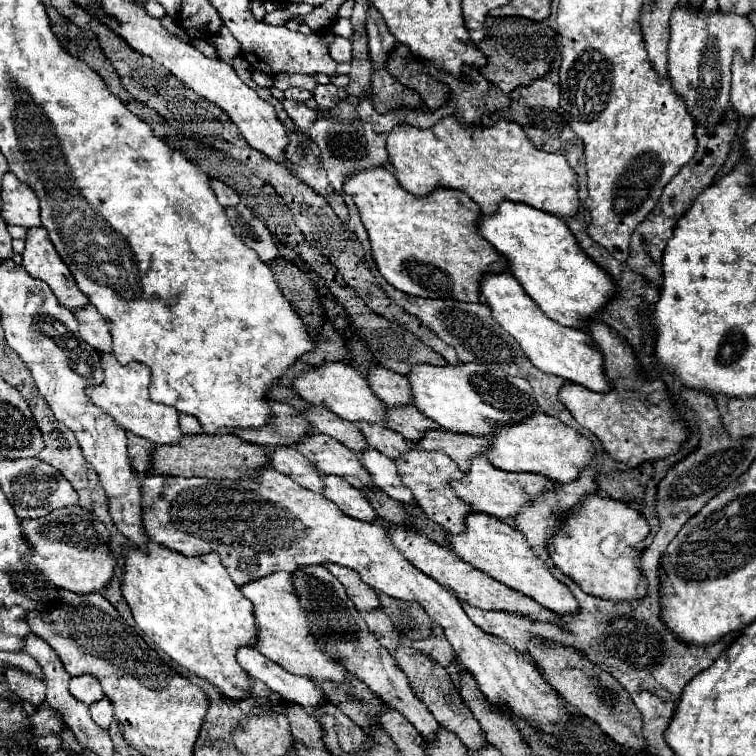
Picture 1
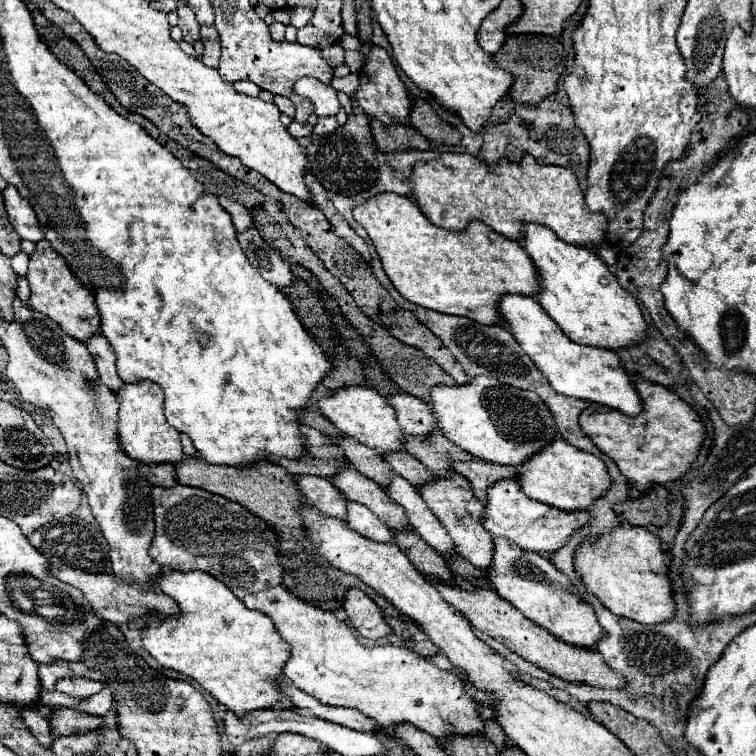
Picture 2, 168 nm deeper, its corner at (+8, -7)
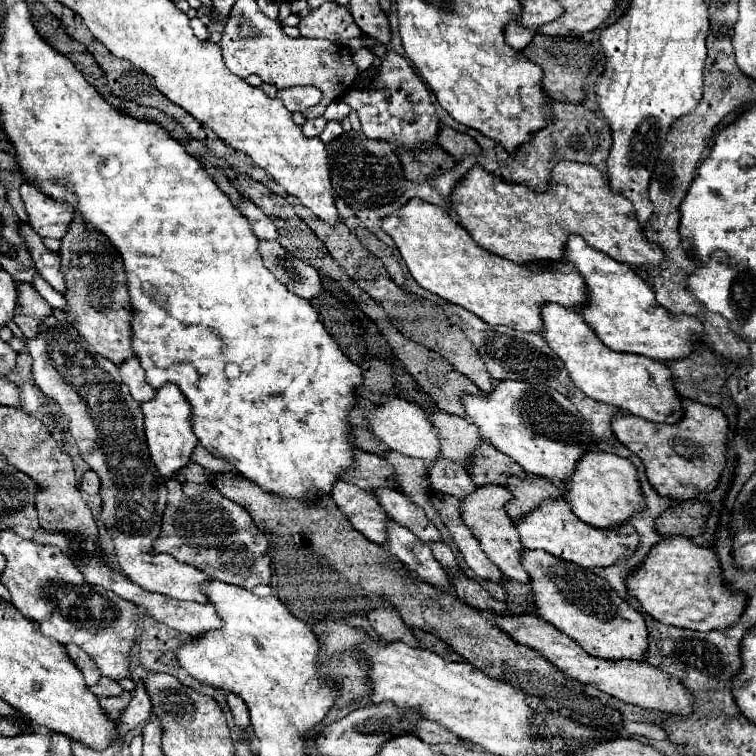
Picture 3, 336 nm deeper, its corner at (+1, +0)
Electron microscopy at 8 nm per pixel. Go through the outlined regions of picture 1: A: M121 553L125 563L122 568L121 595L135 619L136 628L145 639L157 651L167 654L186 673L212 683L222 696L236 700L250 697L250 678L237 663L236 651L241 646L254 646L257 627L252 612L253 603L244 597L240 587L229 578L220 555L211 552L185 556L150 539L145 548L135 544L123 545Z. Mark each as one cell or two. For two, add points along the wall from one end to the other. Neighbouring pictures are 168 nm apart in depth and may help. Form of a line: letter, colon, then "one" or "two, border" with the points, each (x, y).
A: one

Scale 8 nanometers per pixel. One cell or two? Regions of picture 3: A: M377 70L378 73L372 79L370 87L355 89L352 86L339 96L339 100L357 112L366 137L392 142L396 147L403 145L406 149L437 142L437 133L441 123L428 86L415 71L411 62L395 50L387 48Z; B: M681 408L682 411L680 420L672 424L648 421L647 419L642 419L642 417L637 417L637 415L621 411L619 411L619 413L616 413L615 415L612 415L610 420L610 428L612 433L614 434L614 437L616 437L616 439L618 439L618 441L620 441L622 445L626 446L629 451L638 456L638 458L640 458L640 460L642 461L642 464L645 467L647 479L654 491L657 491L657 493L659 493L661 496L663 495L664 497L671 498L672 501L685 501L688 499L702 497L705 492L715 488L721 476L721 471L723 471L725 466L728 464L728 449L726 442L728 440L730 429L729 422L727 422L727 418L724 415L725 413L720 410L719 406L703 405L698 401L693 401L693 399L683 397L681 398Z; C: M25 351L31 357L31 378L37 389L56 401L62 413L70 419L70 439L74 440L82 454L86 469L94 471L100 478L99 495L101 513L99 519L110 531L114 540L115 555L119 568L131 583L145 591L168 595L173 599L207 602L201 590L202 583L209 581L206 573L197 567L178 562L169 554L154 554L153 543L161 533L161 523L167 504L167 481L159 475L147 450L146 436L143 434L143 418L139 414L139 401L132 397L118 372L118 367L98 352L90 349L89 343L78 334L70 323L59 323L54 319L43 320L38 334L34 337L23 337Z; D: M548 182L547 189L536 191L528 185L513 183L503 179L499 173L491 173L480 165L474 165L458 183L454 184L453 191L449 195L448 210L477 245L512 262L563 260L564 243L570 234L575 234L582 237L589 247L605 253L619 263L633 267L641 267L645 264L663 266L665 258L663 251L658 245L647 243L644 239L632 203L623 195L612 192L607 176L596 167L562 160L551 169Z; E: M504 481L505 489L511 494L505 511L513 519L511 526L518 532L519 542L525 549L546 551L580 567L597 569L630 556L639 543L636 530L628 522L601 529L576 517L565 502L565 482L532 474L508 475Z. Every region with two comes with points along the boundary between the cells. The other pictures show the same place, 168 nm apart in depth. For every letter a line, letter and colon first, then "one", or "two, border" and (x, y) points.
A: one
B: one
C: one
D: one
E: two, border (563, 497), (561, 495), (546, 497), (536, 506), (531, 507), (513, 520)

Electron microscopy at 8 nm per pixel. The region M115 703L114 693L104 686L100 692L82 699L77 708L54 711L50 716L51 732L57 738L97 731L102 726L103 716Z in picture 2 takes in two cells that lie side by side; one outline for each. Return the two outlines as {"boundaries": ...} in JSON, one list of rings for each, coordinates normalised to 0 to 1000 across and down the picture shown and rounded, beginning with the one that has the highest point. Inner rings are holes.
{"boundaries":[[[[138,907],[132,915],[108,925],[104,934],[102,934],[102,937],[99,935],[98,939],[136,948],[151,935],[152,930],[151,917],[147,911],[142,911],[142,909]]],[[[79,937],[66,947],[67,968],[71,975],[110,972],[128,967],[135,960],[136,948],[103,942],[94,937]]]]}

